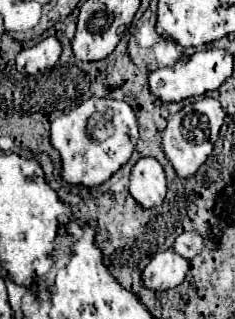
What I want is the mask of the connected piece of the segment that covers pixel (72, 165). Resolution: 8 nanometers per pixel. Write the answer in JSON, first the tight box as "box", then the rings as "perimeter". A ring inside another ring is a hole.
{"box":[51,98,137,186],"perimeter":[[[89,98],[69,114],[63,114],[53,120],[51,124],[51,144],[61,152],[61,162],[63,162],[63,180],[75,186],[99,186],[105,180],[109,180],[133,154],[135,144],[137,144],[137,122],[131,106],[125,100],[111,100],[111,98]],[[91,114],[111,114],[111,124],[113,132],[107,140],[93,140],[89,138],[87,132],[87,122]]]}

